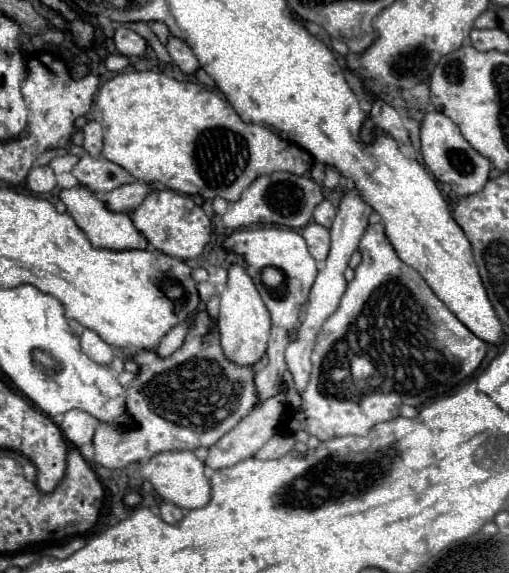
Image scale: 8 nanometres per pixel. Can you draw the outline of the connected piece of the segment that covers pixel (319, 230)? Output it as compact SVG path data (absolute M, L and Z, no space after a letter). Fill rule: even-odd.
M310 222L308 226L302 228L302 236L308 244L308 252L312 254L312 258L318 262L324 262L330 248L330 232L324 226Z

